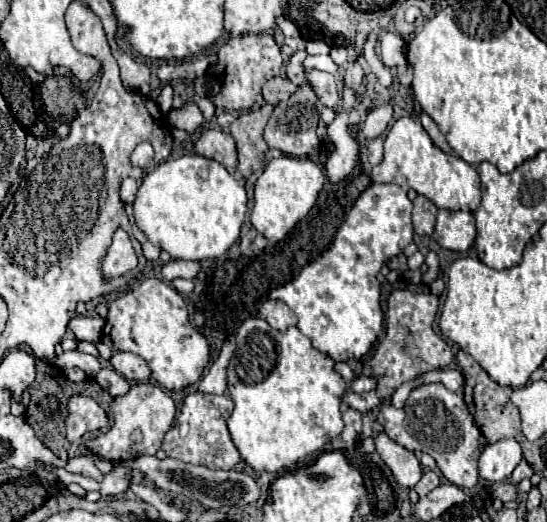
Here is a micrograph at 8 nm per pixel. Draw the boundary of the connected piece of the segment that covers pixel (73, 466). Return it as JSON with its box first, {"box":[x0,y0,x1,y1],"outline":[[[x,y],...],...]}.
{"box":[65,457,103,481],"outline":[[[75,457],[75,459],[69,459],[65,469],[69,473],[79,473],[79,475],[85,475],[85,477],[91,477],[95,481],[103,481],[103,473],[95,467],[93,459],[91,457]]]}

